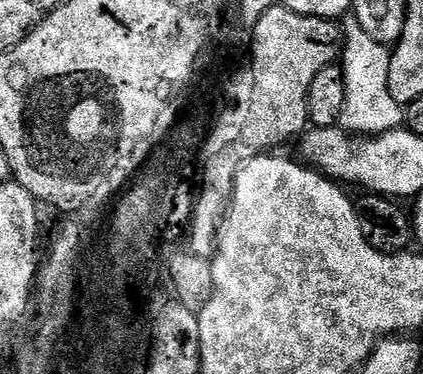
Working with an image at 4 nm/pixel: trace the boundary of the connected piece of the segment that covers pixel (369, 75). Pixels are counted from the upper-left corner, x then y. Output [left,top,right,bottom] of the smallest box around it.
[339,17,404,137]

